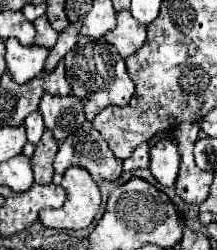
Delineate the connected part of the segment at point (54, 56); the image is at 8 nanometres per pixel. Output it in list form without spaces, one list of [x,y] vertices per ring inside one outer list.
[[[71,23],[65,31],[59,33],[59,39],[57,39],[55,47],[49,51],[49,57],[47,57],[47,63],[45,63],[45,71],[47,71],[47,73],[51,73],[51,71],[57,67],[57,63],[75,47],[77,35],[79,35],[77,23]]]

